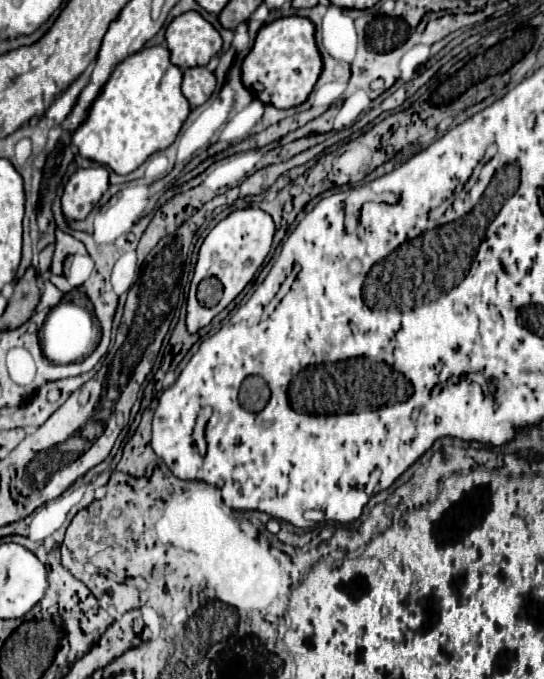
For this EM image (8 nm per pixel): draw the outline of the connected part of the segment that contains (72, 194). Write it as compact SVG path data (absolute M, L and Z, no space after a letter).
M104 166L82 168L66 184L62 194L62 212L68 220L82 220L108 190L108 170Z

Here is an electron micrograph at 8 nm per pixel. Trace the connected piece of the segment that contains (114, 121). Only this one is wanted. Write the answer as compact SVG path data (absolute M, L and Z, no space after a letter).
M152 46L128 56L114 68L86 122L74 132L72 142L78 146L80 156L110 166L116 174L128 174L150 154L168 148L188 114L190 104L182 96L182 70L170 64L166 46Z

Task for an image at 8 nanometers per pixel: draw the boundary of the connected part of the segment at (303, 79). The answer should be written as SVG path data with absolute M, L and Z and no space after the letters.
M288 16L262 26L254 48L242 64L242 82L254 94L254 98L262 100L264 104L292 108L310 96L322 70L324 64L316 46L314 24L308 18Z

